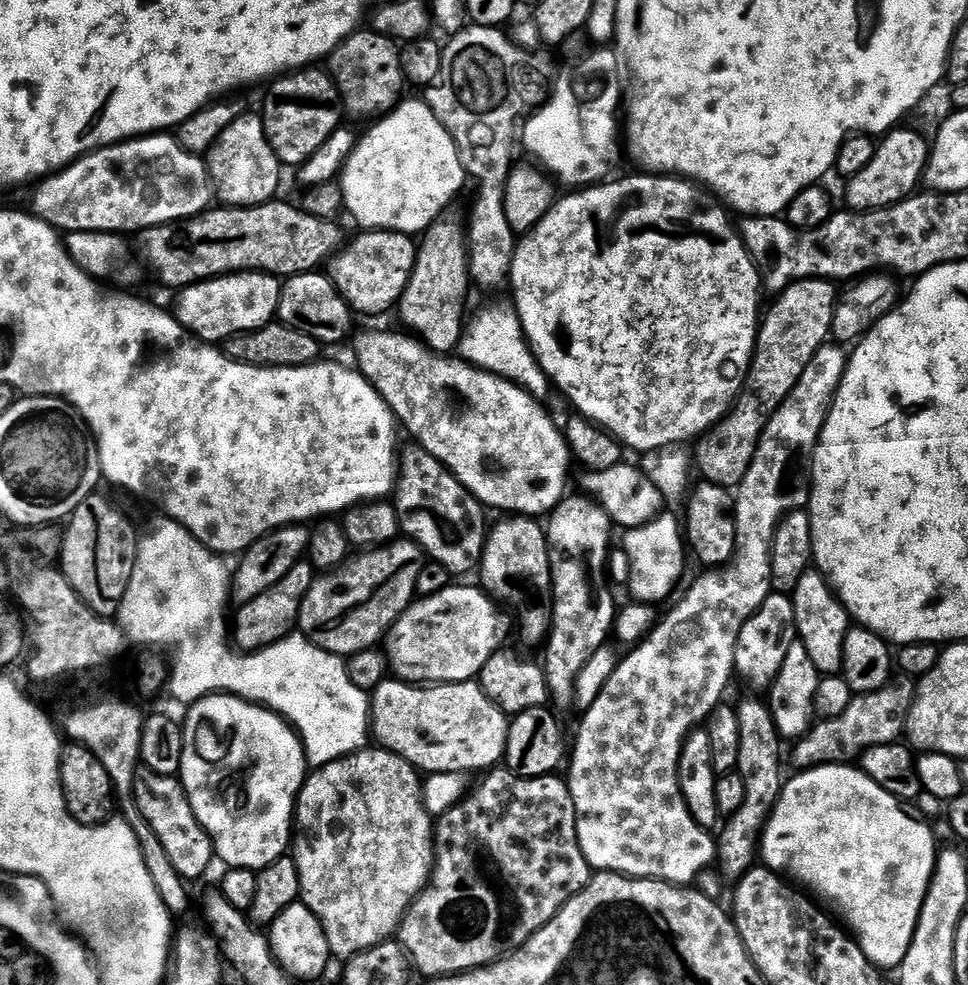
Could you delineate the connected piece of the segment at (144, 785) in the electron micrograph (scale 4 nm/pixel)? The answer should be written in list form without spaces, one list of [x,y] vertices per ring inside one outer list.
[[[141,767],[137,771],[132,791],[136,809],[142,814],[150,830],[158,834],[158,842],[166,846],[166,855],[170,857],[170,862],[174,862],[174,870],[178,870],[178,874],[188,882],[206,875],[212,860],[214,864],[212,839],[208,837],[208,831],[198,822],[188,801],[188,795],[184,793],[184,785],[179,779],[176,776],[159,776],[157,772]]]

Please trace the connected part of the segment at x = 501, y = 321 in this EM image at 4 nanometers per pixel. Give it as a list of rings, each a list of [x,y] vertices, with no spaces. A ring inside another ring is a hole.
[[[492,304],[489,308],[482,309],[473,320],[471,317],[460,338],[458,356],[475,368],[492,372],[503,380],[509,380],[511,384],[517,384],[519,388],[525,388],[531,396],[544,398],[548,388],[550,389],[549,378],[528,345],[528,337],[524,335],[524,327],[515,307]]]

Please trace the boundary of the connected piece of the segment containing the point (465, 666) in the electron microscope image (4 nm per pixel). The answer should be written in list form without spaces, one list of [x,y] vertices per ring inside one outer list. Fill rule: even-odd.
[[[456,582],[438,594],[417,599],[392,624],[384,652],[389,669],[397,679],[431,686],[461,684],[479,677],[482,666],[501,647],[504,620],[496,613],[497,605],[492,597],[483,587],[475,587],[467,588]]]

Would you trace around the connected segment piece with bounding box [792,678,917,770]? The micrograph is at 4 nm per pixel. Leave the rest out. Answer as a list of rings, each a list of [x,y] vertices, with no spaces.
[[[893,678],[885,688],[880,688],[877,692],[853,695],[850,706],[846,706],[842,714],[813,723],[795,741],[793,748],[796,749],[792,752],[793,769],[807,770],[823,764],[851,765],[874,746],[897,743],[905,735],[908,726],[908,715],[916,697],[916,685],[917,681],[912,678]]]

